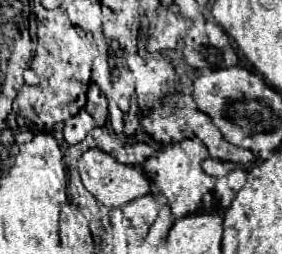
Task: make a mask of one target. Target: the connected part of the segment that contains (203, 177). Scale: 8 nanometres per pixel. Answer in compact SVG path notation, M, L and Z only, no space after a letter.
M167 146L163 152L159 152L157 160L159 160L157 186L159 186L161 194L165 196L171 216L175 220L179 220L181 216L189 216L189 212L197 212L197 208L201 208L201 200L205 200L205 196L215 196L215 178L207 176L199 166L195 166L179 150L179 146Z

